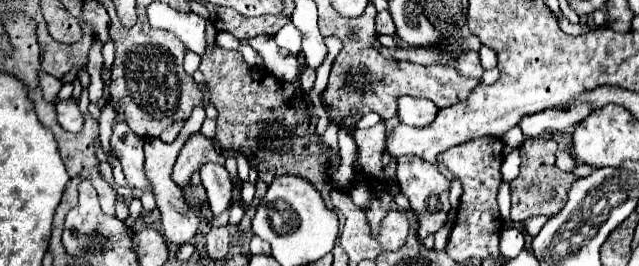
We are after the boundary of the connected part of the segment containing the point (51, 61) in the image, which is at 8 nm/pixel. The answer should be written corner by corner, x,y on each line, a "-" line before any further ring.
38,20
38,42
42,48
40,54
42,70
56,78
62,78
72,68
84,68
88,64
88,50
94,42
94,32
90,32
90,44
86,38
76,44
60,44
48,34
44,20

